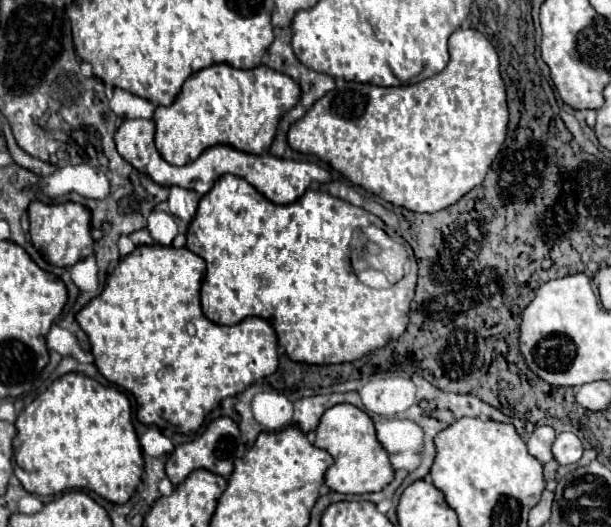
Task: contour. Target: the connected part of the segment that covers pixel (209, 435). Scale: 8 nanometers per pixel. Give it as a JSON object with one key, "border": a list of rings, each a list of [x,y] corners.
{"border":[[[219,417],[219,419],[213,419],[207,425],[207,429],[199,437],[195,437],[193,441],[177,445],[175,451],[167,459],[165,471],[167,471],[167,477],[173,485],[179,485],[195,469],[207,469],[207,471],[227,479],[233,471],[233,461],[237,457],[241,457],[243,453],[245,453],[245,443],[243,443],[243,437],[241,437],[237,423],[229,417]]]}

